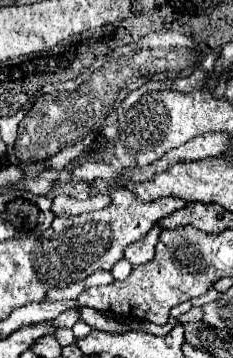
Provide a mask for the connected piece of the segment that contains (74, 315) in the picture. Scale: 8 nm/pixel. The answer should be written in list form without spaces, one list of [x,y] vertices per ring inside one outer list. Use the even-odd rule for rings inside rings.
[[[76,309],[66,310],[58,318],[51,322],[55,324],[57,328],[67,327],[72,328],[73,325],[80,319],[79,311]]]

